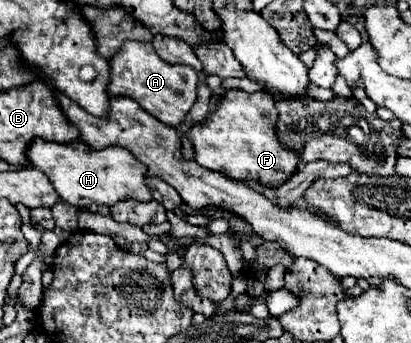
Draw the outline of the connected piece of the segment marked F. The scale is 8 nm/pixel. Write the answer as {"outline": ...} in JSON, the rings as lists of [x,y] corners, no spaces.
{"outline":[[[227,90],[223,96],[223,102],[219,104],[217,112],[211,114],[209,122],[197,124],[191,128],[191,132],[187,134],[193,140],[195,146],[195,160],[209,170],[221,172],[223,176],[235,180],[235,182],[251,182],[257,184],[261,188],[267,190],[277,190],[279,186],[283,186],[295,172],[299,166],[299,152],[297,150],[287,150],[275,132],[277,126],[277,108],[275,108],[275,100],[269,94],[263,92],[255,92],[255,94],[247,94],[243,90]]]}

